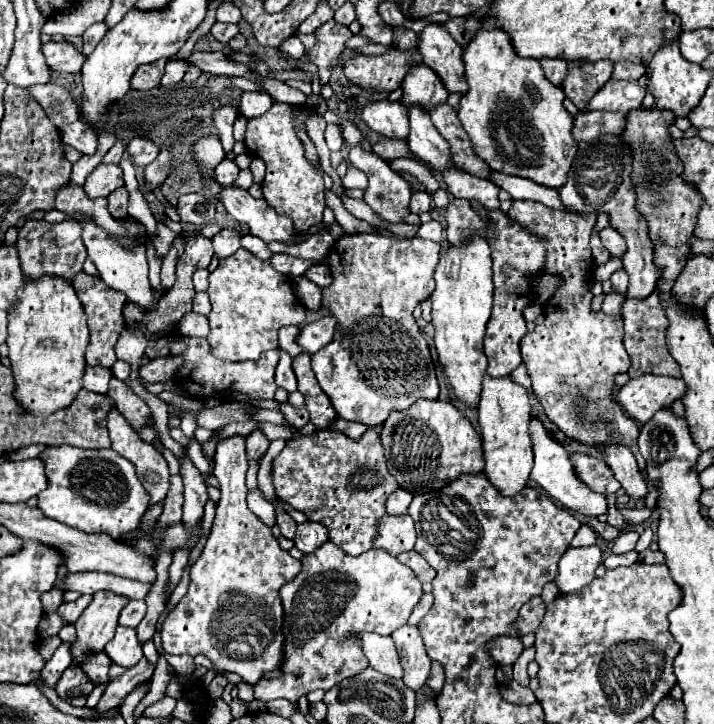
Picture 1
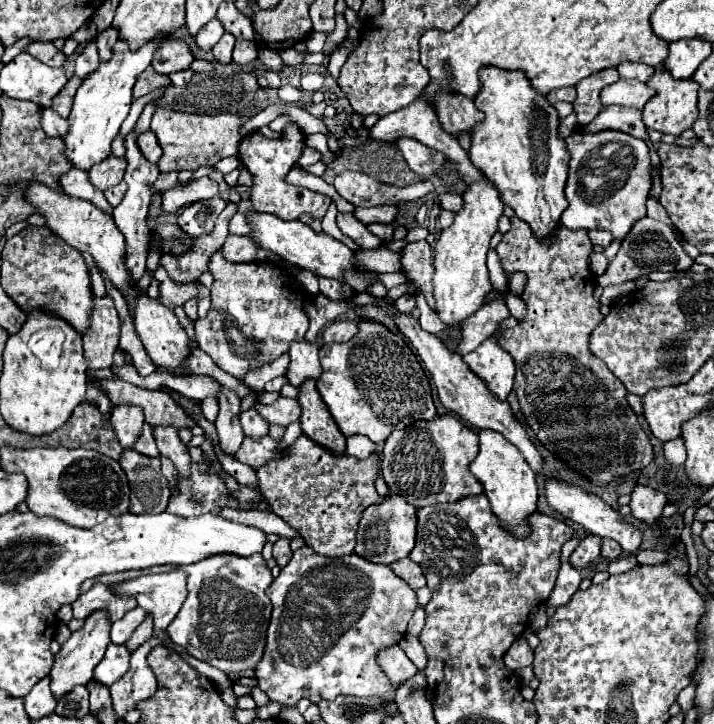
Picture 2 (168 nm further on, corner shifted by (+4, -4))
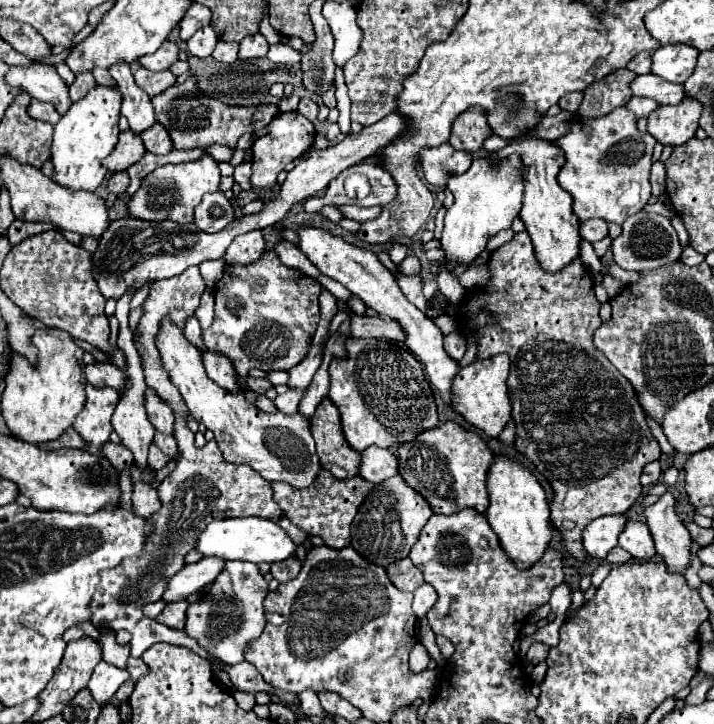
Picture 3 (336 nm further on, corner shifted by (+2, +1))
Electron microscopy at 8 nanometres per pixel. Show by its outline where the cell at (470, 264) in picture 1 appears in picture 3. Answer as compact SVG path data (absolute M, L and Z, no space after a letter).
M510 155L498 161L494 167L490 167L492 161L488 157L474 159L472 167L456 177L448 179L448 189L454 195L454 205L446 211L444 217L444 229L442 229L442 251L446 253L446 259L468 267L474 263L474 259L486 249L492 235L496 235L502 229L508 229L512 225L512 219L518 215L522 207L522 161L518 155Z

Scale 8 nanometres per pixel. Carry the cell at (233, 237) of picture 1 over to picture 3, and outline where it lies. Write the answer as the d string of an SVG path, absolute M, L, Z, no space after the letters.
M250 231L250 233L238 235L230 243L224 259L230 265L250 265L262 257L264 245L266 243L264 243L264 237L260 231Z

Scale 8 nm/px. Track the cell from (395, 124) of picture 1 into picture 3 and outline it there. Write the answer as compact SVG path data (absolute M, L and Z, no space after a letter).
M444 143L438 147L428 147L418 153L424 177L432 185L446 185L448 177L462 175L470 169L472 157L466 151L458 151Z

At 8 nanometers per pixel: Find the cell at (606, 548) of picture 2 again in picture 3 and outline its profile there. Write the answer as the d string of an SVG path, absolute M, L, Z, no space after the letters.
M614 547L610 553L608 553L608 557L606 557L606 561L608 563L612 563L612 565L622 565L622 563L626 563L626 561L630 561L632 559L632 555L630 553L626 553L622 547Z

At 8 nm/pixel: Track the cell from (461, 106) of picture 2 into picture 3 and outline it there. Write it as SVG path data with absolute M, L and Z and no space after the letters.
M470 107L464 111L464 115L458 115L458 119L454 119L454 127L448 143L454 149L476 151L482 147L482 141L490 133L492 131L486 121L486 111L482 111L480 107Z

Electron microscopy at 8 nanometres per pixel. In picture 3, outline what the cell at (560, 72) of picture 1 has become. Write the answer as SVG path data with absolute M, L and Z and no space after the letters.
M582 91L566 93L558 103L560 103L560 107L562 107L562 109L566 109L566 111L574 113L574 111L578 111L578 107L580 107L580 103L582 103Z

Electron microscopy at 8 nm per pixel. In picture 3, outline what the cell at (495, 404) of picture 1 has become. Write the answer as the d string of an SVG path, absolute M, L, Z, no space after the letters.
M494 455L488 469L488 493L490 505L486 509L486 519L490 527L498 535L508 557L514 559L520 569L528 569L542 557L552 539L550 507L542 485L522 461L510 455Z

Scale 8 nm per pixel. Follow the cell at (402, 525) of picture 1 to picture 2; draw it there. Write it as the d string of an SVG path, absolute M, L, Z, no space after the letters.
M390 494L380 504L364 510L364 514L358 522L354 554L362 556L368 562L390 566L392 562L406 558L412 552L414 540L416 540L416 524L418 524L416 508L412 504L408 504L404 496Z

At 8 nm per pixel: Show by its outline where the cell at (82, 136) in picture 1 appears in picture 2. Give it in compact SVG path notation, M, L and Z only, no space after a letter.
M52 108L42 110L40 124L48 136L64 136L64 132L68 132L68 122L58 112L54 112Z

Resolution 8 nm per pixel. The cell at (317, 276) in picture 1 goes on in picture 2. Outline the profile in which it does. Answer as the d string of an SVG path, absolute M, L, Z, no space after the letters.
M320 278L320 292L330 300L348 300L354 296L354 290L348 284L330 278Z

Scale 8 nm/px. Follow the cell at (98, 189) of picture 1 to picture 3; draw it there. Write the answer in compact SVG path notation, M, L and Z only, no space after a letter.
M132 131L120 133L120 139L114 147L114 151L102 161L102 165L106 165L106 169L110 173L118 173L118 171L126 171L130 165L134 165L142 155L146 153L142 139L138 135L134 135Z

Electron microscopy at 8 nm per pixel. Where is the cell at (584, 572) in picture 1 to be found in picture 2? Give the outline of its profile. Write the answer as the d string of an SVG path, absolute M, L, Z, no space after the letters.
M590 534L574 550L574 554L570 556L570 564L576 568L586 568L600 556L600 552L602 552L602 538Z

